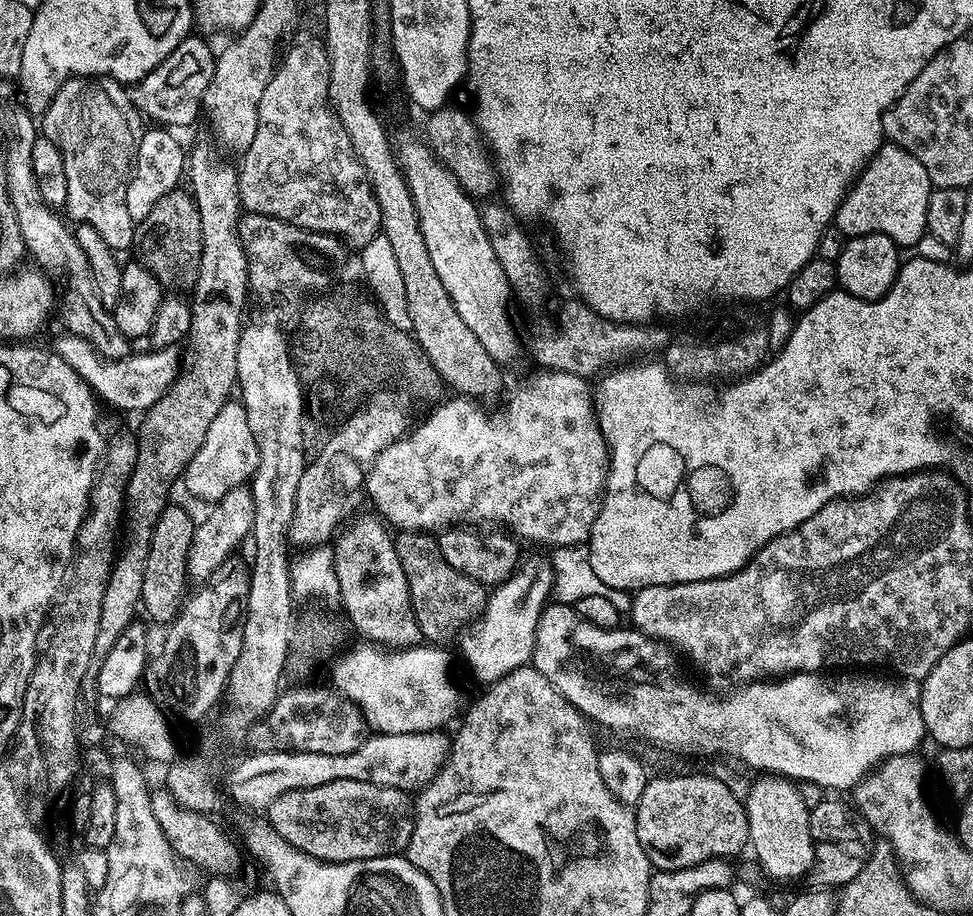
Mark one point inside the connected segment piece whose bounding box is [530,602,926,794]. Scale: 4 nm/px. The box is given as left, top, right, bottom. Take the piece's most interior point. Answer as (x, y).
(832, 731)

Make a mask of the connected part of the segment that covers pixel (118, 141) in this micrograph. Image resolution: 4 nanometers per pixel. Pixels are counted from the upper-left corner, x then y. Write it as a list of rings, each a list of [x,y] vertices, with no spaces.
[[[74,76],[61,86],[48,109],[42,114],[43,135],[48,136],[50,142],[58,146],[66,166],[68,193],[64,208],[67,215],[73,221],[76,219],[80,226],[95,230],[117,254],[124,254],[128,247],[132,248],[137,243],[138,224],[130,218],[130,210],[126,208],[126,192],[132,170],[136,167],[140,139],[146,131],[145,117],[133,93],[131,96],[128,92],[131,91],[119,80],[110,80],[106,76]]]

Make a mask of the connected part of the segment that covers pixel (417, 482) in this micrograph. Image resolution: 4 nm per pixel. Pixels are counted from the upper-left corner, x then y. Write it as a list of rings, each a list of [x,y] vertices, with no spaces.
[[[544,370],[539,374],[541,376],[532,376],[525,384],[520,384],[513,390],[504,413],[496,412],[493,416],[488,416],[479,399],[456,394],[453,395],[453,400],[445,399],[439,403],[436,406],[438,408],[434,409],[417,428],[415,425],[403,439],[395,440],[390,446],[386,446],[386,450],[382,450],[382,454],[376,456],[372,469],[368,471],[366,496],[367,499],[368,496],[372,499],[373,506],[377,508],[373,509],[396,530],[432,534],[453,526],[480,526],[483,525],[480,524],[483,520],[493,520],[496,523],[493,525],[503,526],[517,537],[525,536],[526,539],[537,540],[540,544],[552,544],[553,549],[583,545],[592,533],[594,518],[600,509],[600,499],[604,497],[604,483],[608,477],[608,444],[600,433],[600,421],[596,419],[594,411],[594,388],[585,377],[575,376],[569,372]]]

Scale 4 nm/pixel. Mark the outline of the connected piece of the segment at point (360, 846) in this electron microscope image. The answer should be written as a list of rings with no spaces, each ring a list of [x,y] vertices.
[[[339,780],[282,794],[270,812],[281,825],[288,824],[286,835],[293,847],[318,860],[341,864],[400,854],[407,849],[414,830],[414,804],[408,796],[402,788],[387,788],[365,780]]]

